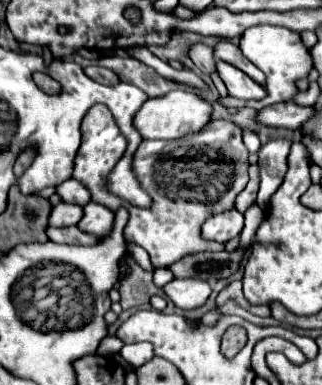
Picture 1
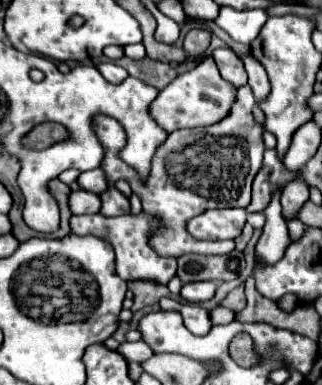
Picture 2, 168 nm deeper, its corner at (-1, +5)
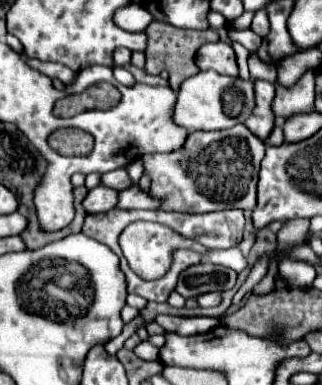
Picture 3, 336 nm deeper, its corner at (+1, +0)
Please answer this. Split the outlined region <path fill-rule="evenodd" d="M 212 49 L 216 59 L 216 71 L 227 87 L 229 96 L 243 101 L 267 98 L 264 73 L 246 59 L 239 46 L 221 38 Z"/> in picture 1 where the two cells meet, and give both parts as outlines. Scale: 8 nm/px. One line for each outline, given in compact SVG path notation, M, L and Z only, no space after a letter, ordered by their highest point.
M221 38L219 39L219 43L215 43L212 49L214 59L230 63L231 66L237 67L237 69L240 69L243 73L251 77L252 80L260 83L261 86L266 86L264 73L251 64L251 61L246 59L239 46L233 45L228 39Z
M216 60L216 71L227 87L228 95L243 101L260 101L267 98L266 86L254 81L246 73L230 63Z

